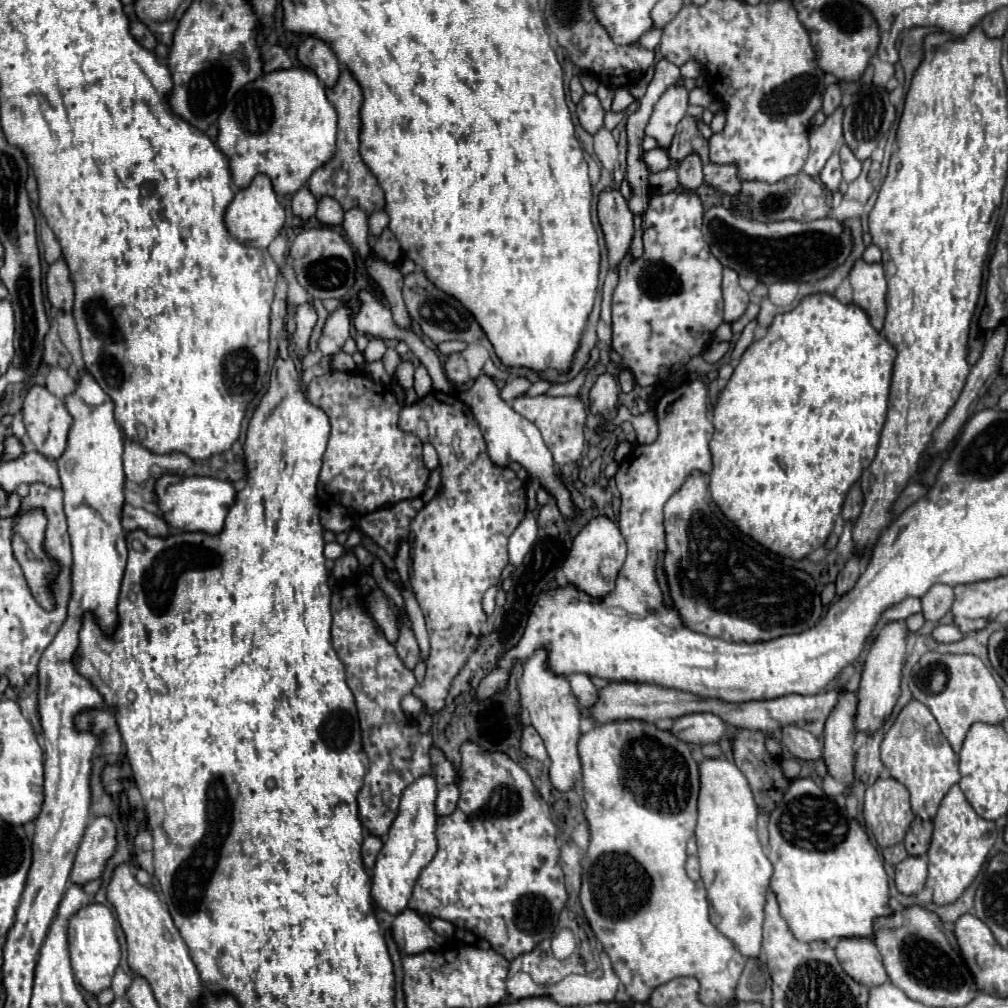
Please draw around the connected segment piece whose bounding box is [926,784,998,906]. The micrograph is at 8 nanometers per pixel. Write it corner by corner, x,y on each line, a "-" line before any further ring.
954,784
938,808
938,814
934,818
934,836
928,848
926,886
932,888
934,904
938,906
952,904
962,896
962,892
974,882
982,864
986,862
986,856
992,844
996,842
996,836
998,836
996,824
980,818
970,806
970,802
964,798
960,786

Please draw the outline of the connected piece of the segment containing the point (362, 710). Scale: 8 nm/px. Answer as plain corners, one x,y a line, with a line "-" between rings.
348,584
340,592
338,600
332,600
332,642
338,658
346,668
348,686
356,698
362,744
370,758
370,770
364,776
364,786
358,794
358,816
370,834
386,836
390,824
396,818
402,790
418,776
432,774
432,760
428,754
432,736
408,730
408,718
400,708
400,700
412,692
416,678
402,664
396,648
388,644
384,634
376,630
374,620
364,614
358,596
358,586

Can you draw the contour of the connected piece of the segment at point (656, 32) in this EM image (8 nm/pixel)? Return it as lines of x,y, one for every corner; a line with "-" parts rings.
652,28
652,30
646,30
640,38
638,38
638,46
640,48
646,48
646,50
654,50
656,46
658,46
658,42
660,42
660,34
662,34
662,30
660,28

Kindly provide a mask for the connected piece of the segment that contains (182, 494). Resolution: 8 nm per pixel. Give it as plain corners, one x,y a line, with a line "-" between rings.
164,474
156,482
156,494
158,494
158,504
164,512
164,520
180,532
204,532
210,536
220,534
224,528
224,518
228,514
228,508
236,500
236,490
232,482
220,480
220,478
210,478
210,476
172,476

